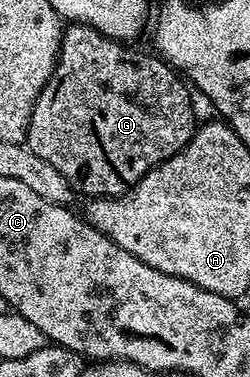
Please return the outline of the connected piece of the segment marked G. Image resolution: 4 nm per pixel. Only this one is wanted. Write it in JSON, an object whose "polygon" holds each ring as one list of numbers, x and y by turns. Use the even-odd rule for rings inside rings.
{"polygon":[[81,25,67,26,62,33,62,50,58,53,58,63,54,67,50,82,46,84,32,109,32,117,26,130,24,143,25,146,29,147,31,153,40,157,40,161,46,161,48,165,52,165,52,169,56,169,56,173,60,173,60,177,64,177,67,183,81,194,83,191,86,197,121,197,127,194,152,168,159,167,161,163,171,159,176,152,184,150,189,145,196,130,194,107,190,104,191,88,189,86,186,88,181,83,183,80,180,78,179,72,175,71,165,59,157,54,137,55,134,51,126,51,126,47,125,42,108,39,99,31,87,29]]}

